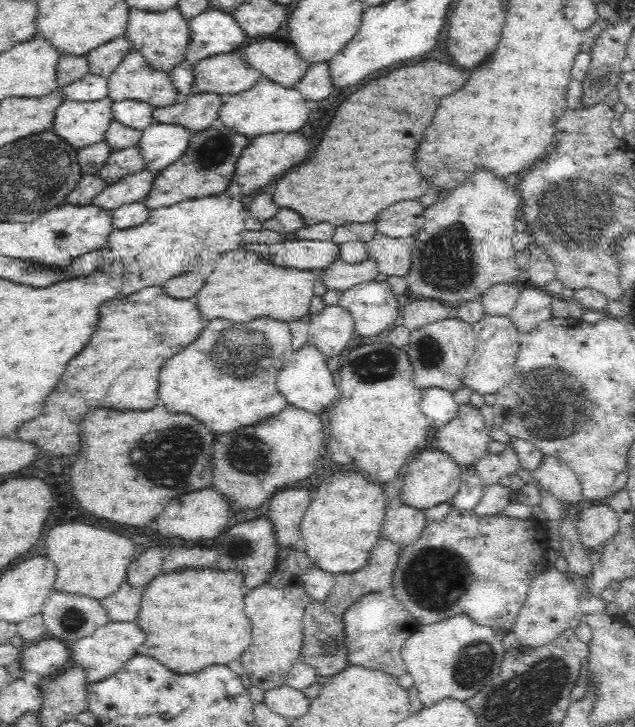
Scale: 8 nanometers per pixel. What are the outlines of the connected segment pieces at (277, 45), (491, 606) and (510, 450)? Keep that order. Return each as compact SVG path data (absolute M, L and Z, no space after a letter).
M286 39L281 40L262 40L254 42L246 47L242 47L242 54L248 64L252 65L255 70L258 70L263 76L263 80L272 80L280 83L285 87L294 87L308 73L310 63L306 59L300 57L298 49L293 44L290 44Z
M451 507L442 520L428 519L420 538L404 546L390 590L420 626L440 622L456 614L466 614L482 626L512 631L530 584L552 562L553 550L548 542L546 524L534 516L526 520L500 515L478 516L473 511Z
M513 438L506 443L502 452L495 454L488 452L475 462L474 467L478 469L484 486L498 484L504 476L516 474L518 470L522 469L520 457L512 445L514 440Z

